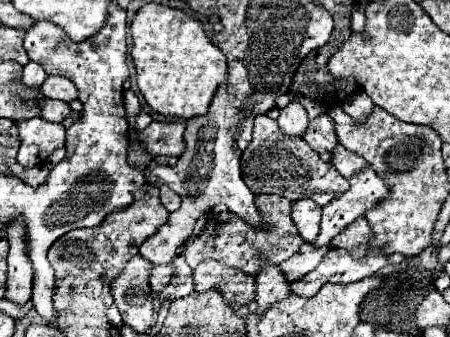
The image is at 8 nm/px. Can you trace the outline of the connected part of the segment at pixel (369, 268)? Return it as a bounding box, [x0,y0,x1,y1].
[290,248,390,296]

